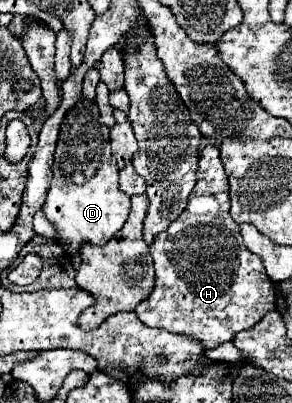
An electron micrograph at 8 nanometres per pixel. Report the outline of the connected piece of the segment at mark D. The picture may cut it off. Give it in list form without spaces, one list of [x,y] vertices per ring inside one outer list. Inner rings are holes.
[[[81,100],[61,124],[53,180],[43,204],[45,218],[57,230],[57,242],[67,244],[69,256],[77,254],[83,244],[103,244],[113,238],[125,224],[131,210],[131,200],[119,190],[119,168],[113,162],[109,146],[109,128],[99,122],[95,102]]]

